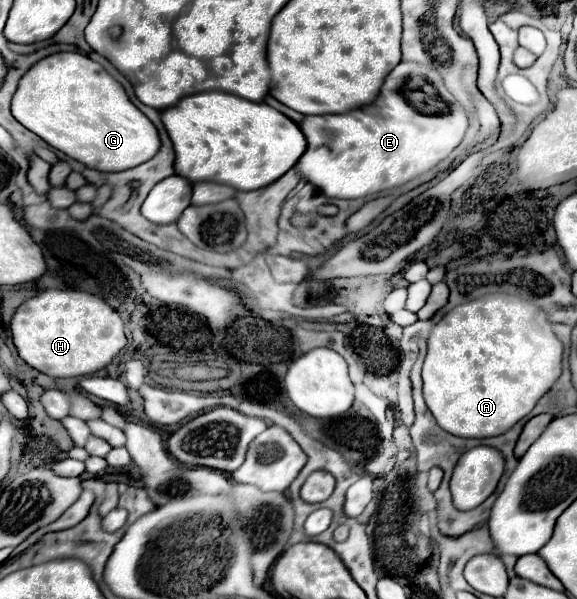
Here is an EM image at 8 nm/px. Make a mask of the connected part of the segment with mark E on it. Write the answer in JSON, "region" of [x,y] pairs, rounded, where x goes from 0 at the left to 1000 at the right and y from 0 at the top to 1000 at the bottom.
{"region":[[[686,112],[669,129],[655,172],[634,182],[610,182],[603,189],[589,192],[534,192],[520,205],[520,215],[534,235],[530,255],[516,265],[510,275],[516,292],[541,306],[555,322],[579,332],[624,332],[634,326],[652,326],[672,316],[686,316],[745,282],[752,282],[763,269],[769,269],[804,232],[811,215],[811,195],[801,182],[801,175],[783,175],[783,189],[776,192],[745,192],[745,199],[735,199],[735,192],[721,189],[690,155],[693,142],[693,122],[686,122]]]}

